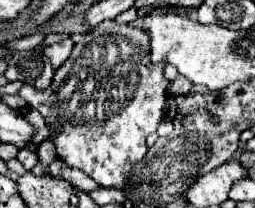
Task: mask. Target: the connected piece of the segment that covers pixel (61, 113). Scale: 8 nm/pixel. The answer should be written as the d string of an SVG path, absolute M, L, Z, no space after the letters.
M108 20L96 26L96 30L76 38L72 54L54 72L54 80L46 90L36 90L24 84L18 96L32 110L38 110L48 126L58 128L58 134L54 136L58 158L66 160L66 164L72 168L80 168L104 188L124 188L132 166L148 152L146 138L158 130L166 116L164 106L168 80L164 78L162 70L162 66L152 66L148 58L148 36L142 30L136 30L128 24L116 26L112 20Z

